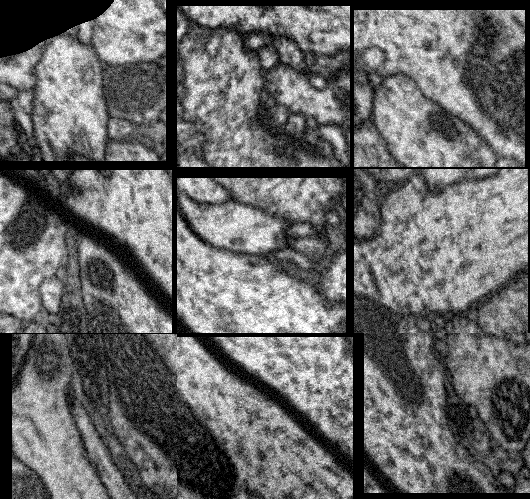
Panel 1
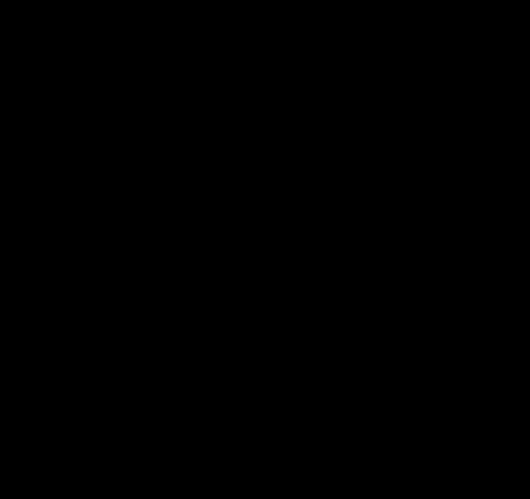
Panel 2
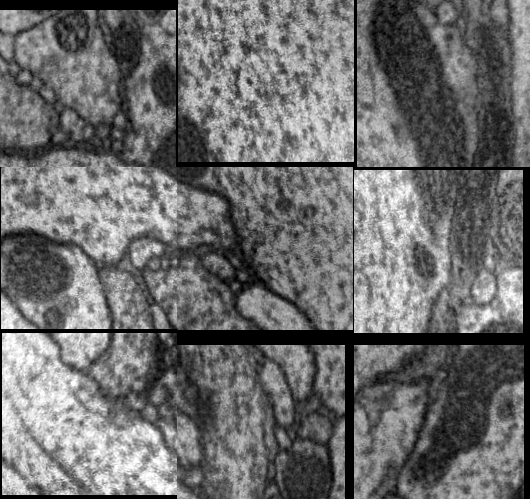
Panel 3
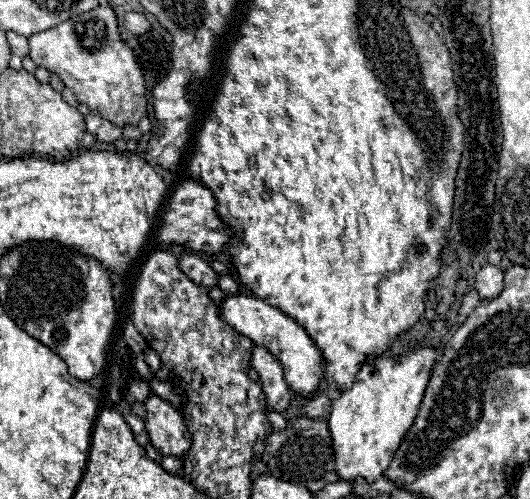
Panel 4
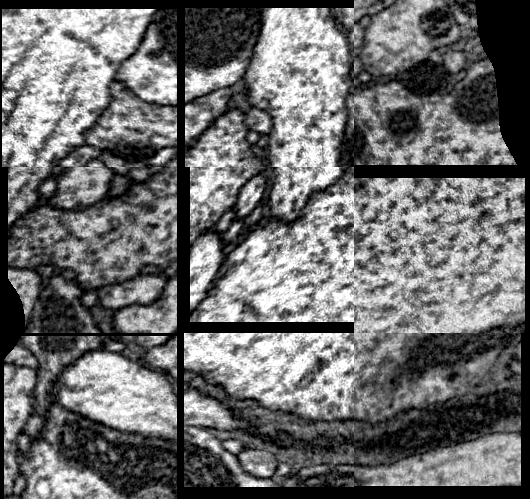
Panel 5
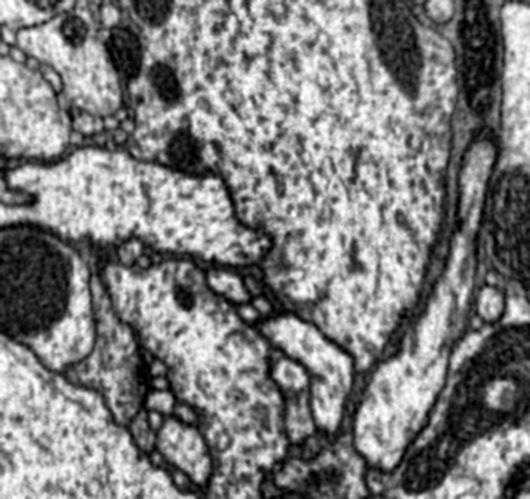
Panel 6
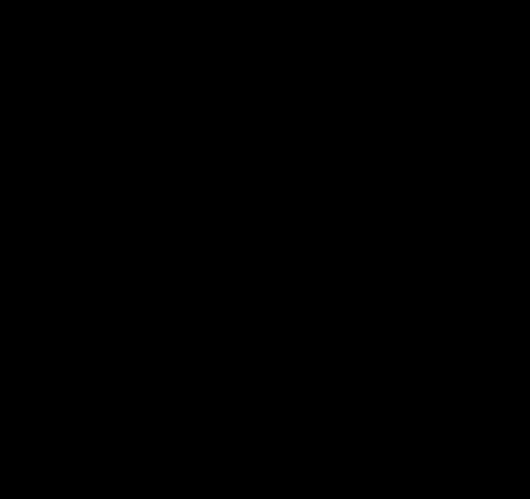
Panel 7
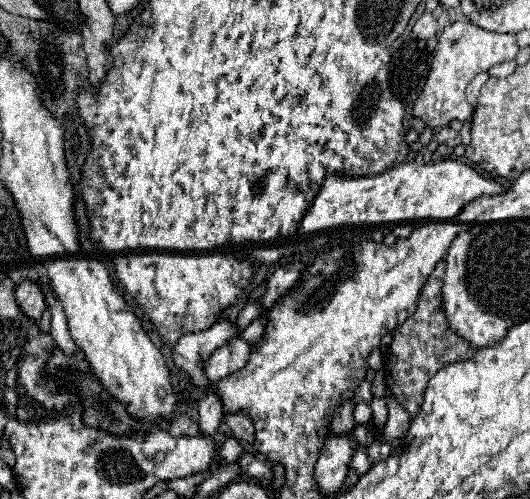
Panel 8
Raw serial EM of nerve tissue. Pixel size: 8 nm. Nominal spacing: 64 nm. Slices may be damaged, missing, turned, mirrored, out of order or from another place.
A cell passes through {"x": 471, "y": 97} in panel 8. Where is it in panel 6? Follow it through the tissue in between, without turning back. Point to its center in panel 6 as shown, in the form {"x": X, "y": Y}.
{"x": 49, "y": 73}

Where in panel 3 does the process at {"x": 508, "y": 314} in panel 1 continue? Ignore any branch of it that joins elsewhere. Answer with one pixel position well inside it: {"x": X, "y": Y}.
{"x": 0, "y": 116}

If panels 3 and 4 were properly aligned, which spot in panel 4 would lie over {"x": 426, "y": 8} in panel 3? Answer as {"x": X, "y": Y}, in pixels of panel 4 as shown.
{"x": 412, "y": 8}

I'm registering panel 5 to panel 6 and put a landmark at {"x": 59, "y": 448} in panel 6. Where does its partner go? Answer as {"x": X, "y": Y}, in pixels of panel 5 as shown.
{"x": 40, "y": 77}

